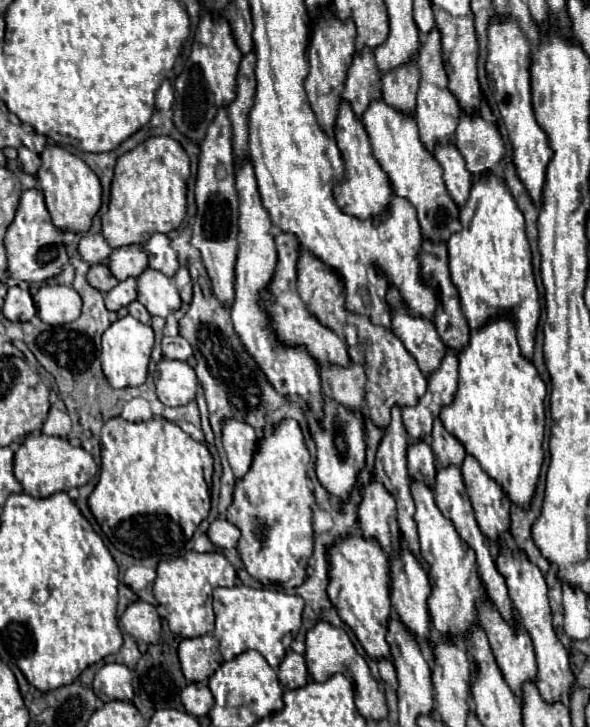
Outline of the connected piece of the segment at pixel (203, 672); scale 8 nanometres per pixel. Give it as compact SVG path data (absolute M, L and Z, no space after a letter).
M211 635L183 639L179 643L179 661L187 681L205 681L223 663L219 643Z

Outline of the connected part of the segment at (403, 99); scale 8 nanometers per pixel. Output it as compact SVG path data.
M415 61L397 67L383 75L383 101L393 109L415 115L415 101L419 91L419 67Z

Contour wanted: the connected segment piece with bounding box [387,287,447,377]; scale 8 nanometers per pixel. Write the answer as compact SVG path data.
M393 287L387 293L387 303L391 305L393 333L403 341L407 351L415 357L421 373L429 377L433 371L439 369L447 353L447 347L443 345L441 337L437 337L437 331L433 329L433 321L411 317L403 307L397 289Z

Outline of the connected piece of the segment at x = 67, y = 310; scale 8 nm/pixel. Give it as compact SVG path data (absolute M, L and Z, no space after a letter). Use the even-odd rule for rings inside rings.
M43 285L35 295L37 317L49 325L65 325L81 313L81 297L73 287Z

